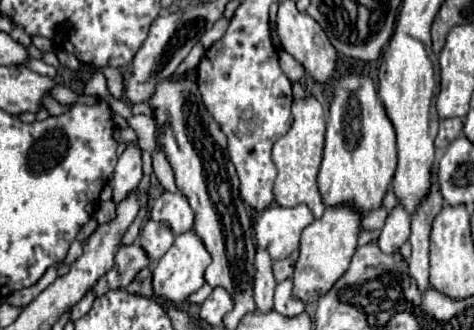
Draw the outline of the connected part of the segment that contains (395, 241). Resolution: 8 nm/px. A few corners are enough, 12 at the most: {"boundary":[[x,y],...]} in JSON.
{"boundary":[[397,206],[387,216],[381,252],[395,254],[409,238],[409,214]]}

